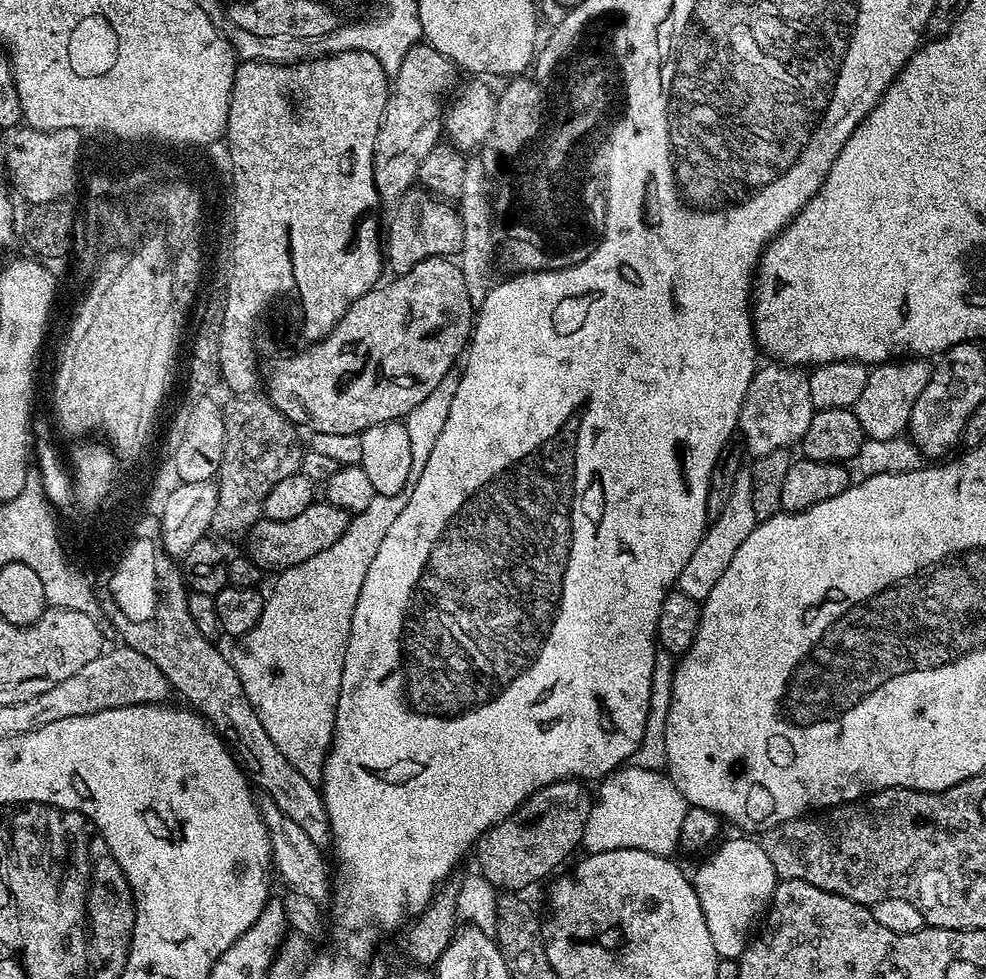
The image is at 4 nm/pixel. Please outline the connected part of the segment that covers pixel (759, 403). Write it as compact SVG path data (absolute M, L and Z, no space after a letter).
M780 362L761 365L752 376L746 390L746 398L740 411L739 435L744 435L743 447L753 457L765 456L774 450L791 449L792 444L803 441L814 411L810 402L810 382L807 375L797 367Z

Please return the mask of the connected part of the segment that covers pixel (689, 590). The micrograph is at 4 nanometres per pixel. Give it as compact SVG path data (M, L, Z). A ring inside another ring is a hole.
M740 470L736 473L736 481L726 506L721 512L717 512L711 517L708 527L704 530L702 542L698 542L694 554L690 554L690 562L686 562L682 574L678 574L676 579L678 591L698 602L703 602L710 594L710 590L714 590L718 578L722 578L726 566L730 566L730 558L734 558L738 546L742 546L742 542L746 542L750 530L754 530L757 523L754 514L754 498L750 498L750 471Z

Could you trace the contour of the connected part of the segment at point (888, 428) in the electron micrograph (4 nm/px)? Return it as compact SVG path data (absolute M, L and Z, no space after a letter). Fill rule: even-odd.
M897 358L887 364L877 364L869 371L866 386L854 407L856 417L865 426L867 439L894 438L907 429L914 402L918 402L918 394L926 390L926 382L930 382L932 370L933 365L927 359Z

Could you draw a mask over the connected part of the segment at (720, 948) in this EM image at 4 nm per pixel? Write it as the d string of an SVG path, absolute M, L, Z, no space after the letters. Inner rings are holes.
M756 838L740 839L744 840L725 839L719 847L709 851L708 861L694 875L702 918L706 918L714 950L722 960L740 959L758 921L765 915L778 883L774 866L770 866L770 858L766 858L763 843Z

